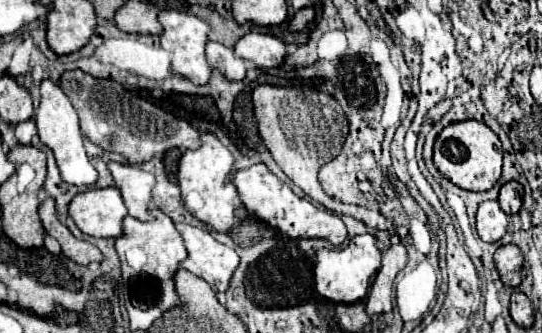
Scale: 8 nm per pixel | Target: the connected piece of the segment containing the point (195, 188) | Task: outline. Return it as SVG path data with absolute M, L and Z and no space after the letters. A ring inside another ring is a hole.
M204 133L202 147L194 151L186 151L178 167L178 185L188 211L202 223L212 225L216 231L224 231L224 233L230 231L234 225L234 211L238 199L238 191L230 181L232 167L234 167L234 155L212 133Z

